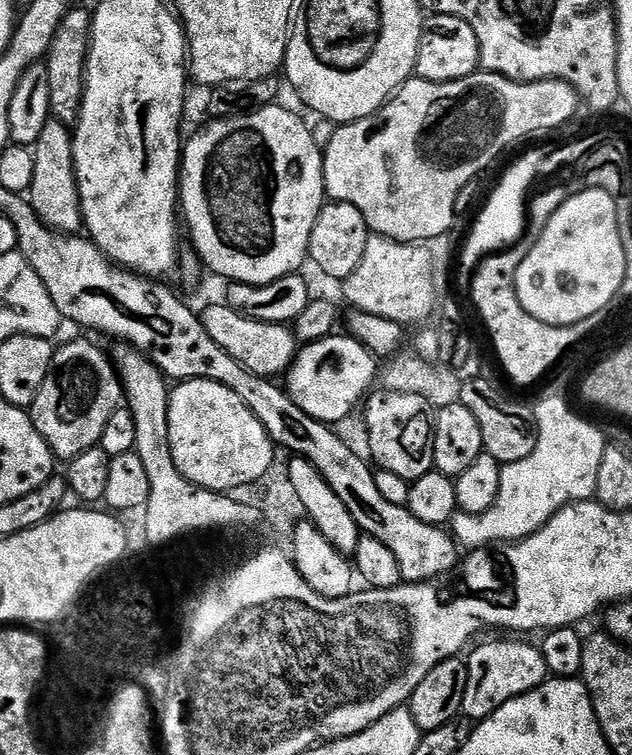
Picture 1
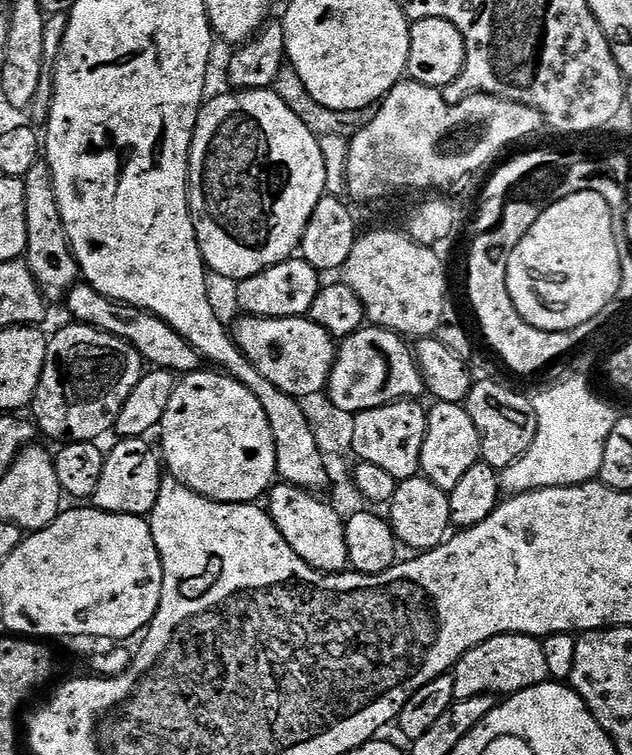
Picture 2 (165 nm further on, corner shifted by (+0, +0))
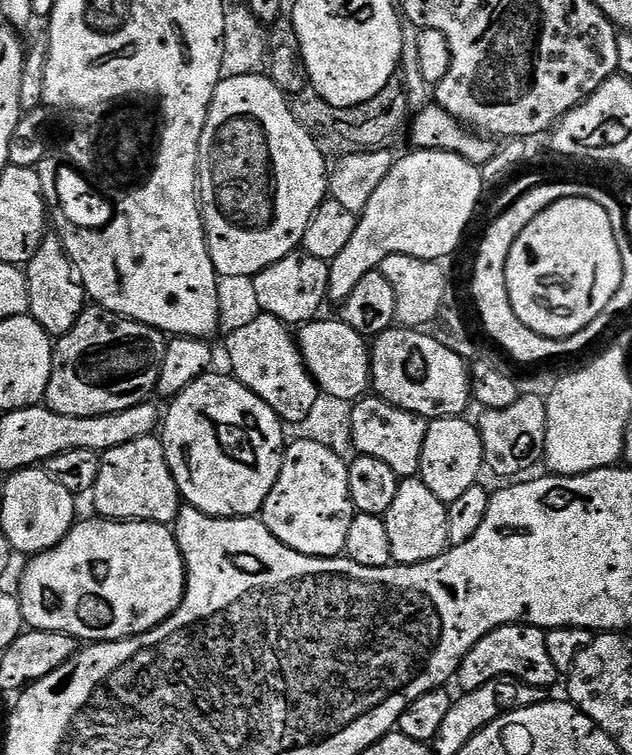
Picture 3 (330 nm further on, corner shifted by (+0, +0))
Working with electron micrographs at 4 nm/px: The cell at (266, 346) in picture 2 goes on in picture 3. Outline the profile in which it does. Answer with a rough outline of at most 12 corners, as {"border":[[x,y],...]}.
{"border":[[339,318],[299,329],[323,395],[355,402],[372,383],[369,341]]}

